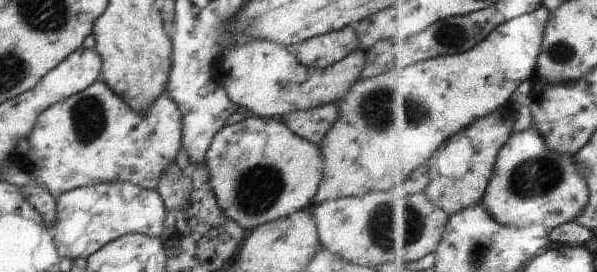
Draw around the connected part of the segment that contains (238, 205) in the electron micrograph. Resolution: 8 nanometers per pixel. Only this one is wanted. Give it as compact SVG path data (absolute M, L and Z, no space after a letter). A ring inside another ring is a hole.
M258 116L220 128L204 163L218 205L248 232L310 207L323 170L319 146L297 136L281 119Z

